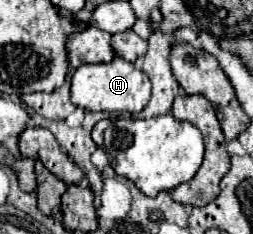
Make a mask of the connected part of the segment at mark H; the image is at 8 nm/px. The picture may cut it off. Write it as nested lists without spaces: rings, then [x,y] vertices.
[[[115,56],[111,62],[101,62],[101,64],[83,64],[75,70],[73,80],[71,80],[71,102],[83,110],[89,112],[141,112],[151,98],[151,82],[149,76],[143,70],[137,70],[131,62]]]

